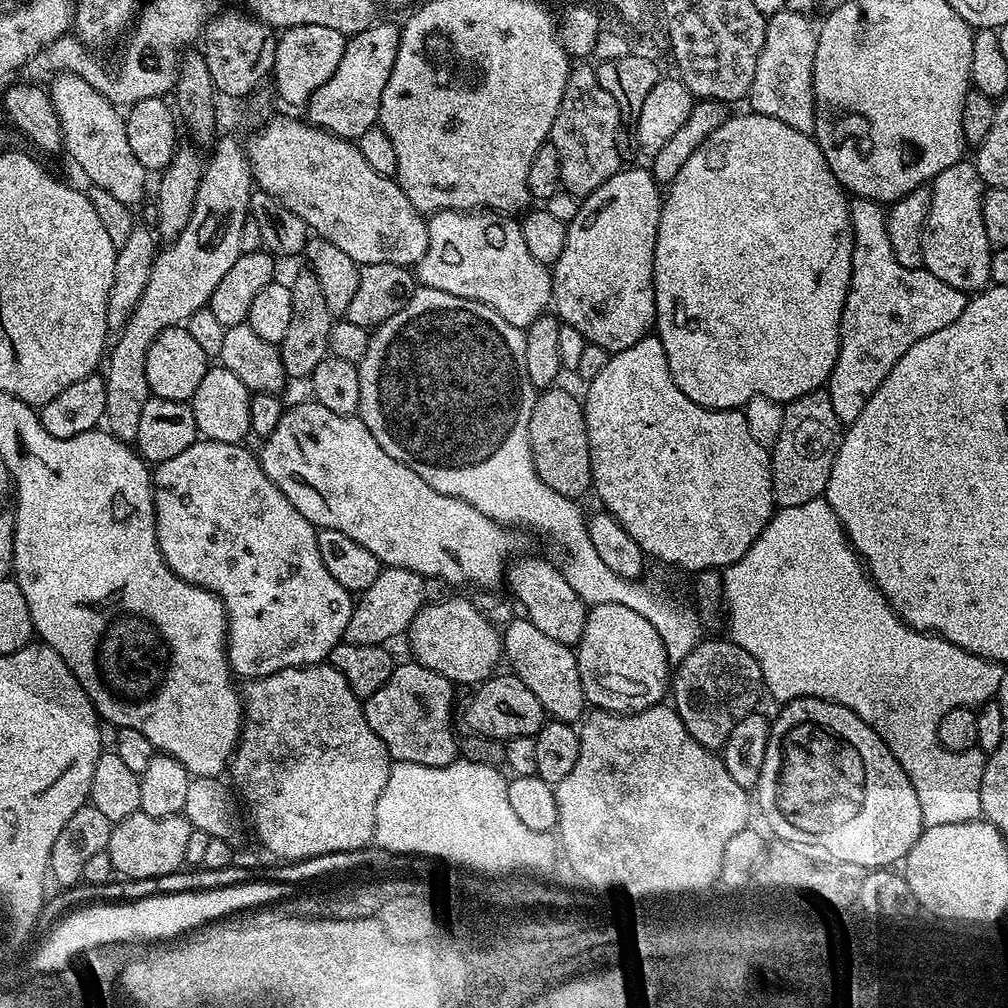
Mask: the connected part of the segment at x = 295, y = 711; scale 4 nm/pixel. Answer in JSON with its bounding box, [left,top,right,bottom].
[230,664,393,862]

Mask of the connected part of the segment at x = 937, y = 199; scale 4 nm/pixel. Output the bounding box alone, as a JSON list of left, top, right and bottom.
[922,159,994,294]

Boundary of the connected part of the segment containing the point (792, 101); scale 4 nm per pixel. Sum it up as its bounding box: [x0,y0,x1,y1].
[750,11,817,136]

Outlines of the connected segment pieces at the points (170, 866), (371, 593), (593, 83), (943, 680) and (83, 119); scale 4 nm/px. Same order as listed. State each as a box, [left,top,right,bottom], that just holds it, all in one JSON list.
[[108,811,192,880],[344,567,425,646],[550,67,622,198],[722,498,1006,826],[50,72,150,206]]

